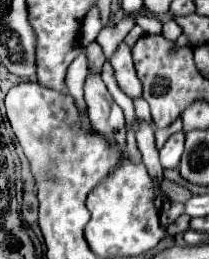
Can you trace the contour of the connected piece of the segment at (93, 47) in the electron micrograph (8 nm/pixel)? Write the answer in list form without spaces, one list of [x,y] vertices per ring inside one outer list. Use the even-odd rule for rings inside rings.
[[[96,41],[86,47],[86,57],[88,57],[90,75],[102,75],[102,65],[106,59],[104,59],[104,53]]]

